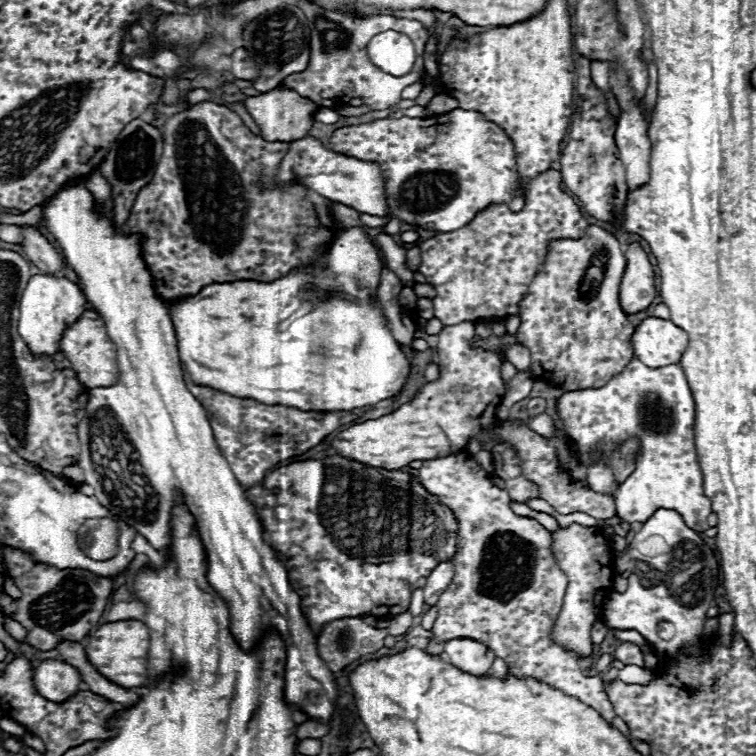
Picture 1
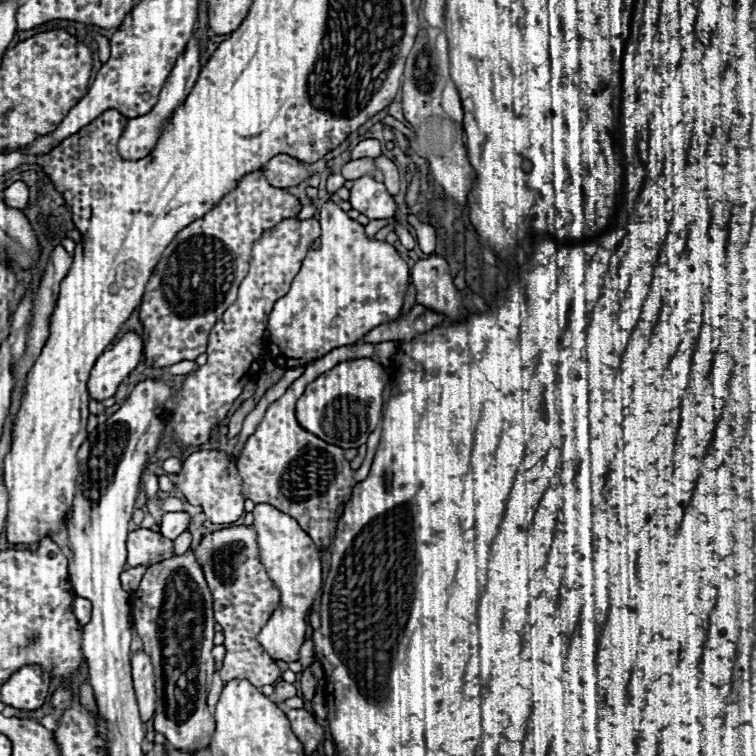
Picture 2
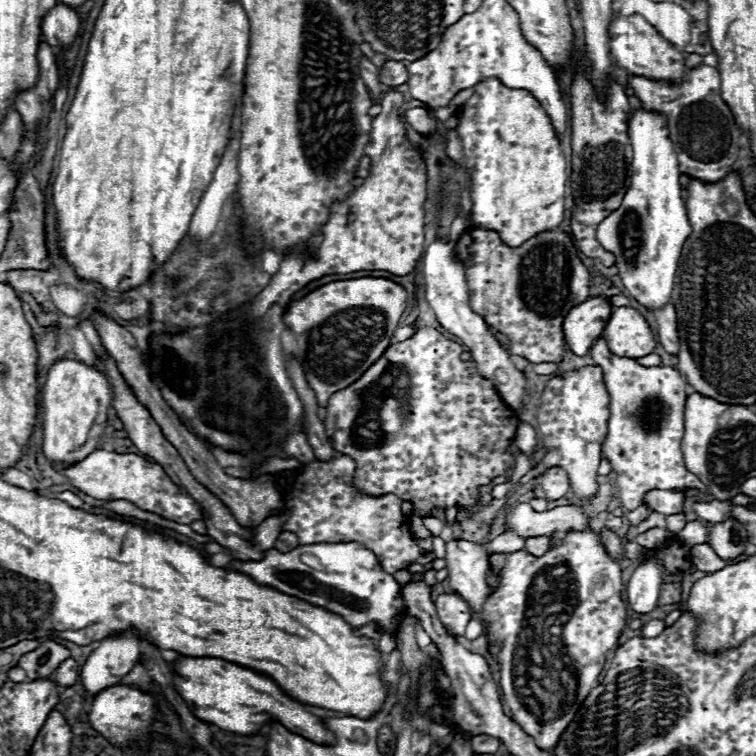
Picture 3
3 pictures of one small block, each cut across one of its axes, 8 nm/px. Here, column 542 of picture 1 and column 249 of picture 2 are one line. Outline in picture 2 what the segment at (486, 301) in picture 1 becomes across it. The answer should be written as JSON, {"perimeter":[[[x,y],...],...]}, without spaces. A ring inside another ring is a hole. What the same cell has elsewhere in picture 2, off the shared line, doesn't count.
{"perimeter":[[[254,170],[210,212],[176,234],[156,264],[140,304],[140,322],[148,336],[148,366],[164,368],[182,360],[196,360],[198,354],[206,352],[210,328],[236,300],[238,286],[248,274],[252,242],[276,222],[298,216],[300,208],[302,204],[295,196],[268,184],[264,170]]]}

